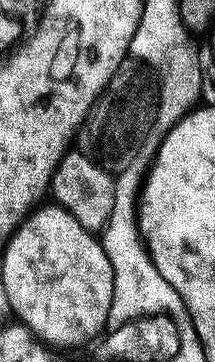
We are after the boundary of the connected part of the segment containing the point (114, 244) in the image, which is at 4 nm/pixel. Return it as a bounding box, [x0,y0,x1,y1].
[102,182,186,327]

